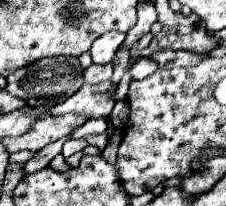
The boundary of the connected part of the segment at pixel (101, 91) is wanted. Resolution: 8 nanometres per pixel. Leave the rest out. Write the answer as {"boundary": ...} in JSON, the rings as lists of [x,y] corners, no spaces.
{"boundary":[[[103,81],[97,85],[83,85],[69,99],[53,105],[43,117],[67,115],[67,113],[81,113],[91,119],[93,117],[109,117],[115,107],[115,99],[113,99],[115,89],[117,89],[117,83],[113,83],[113,81]]]}

